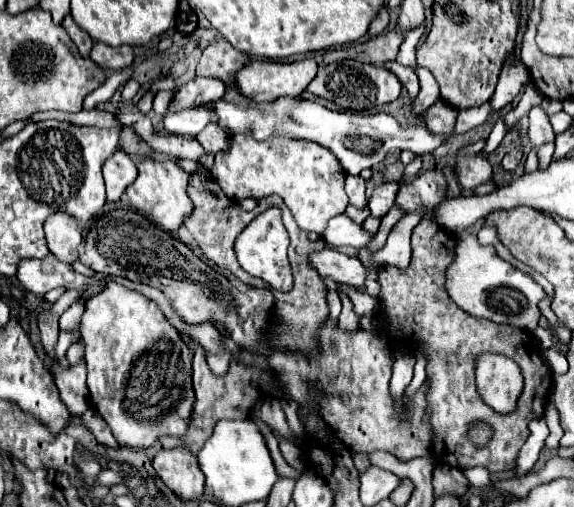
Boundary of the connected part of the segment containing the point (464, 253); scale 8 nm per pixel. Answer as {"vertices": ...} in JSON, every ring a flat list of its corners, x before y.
{"vertices":[[463,230,457,234,455,258,449,264,445,276,449,298,467,314,491,320,495,324,511,324,529,332,537,328,541,316,537,304,543,300,545,290,533,278,517,270,513,264,505,262,493,246,481,246,473,232]]}

